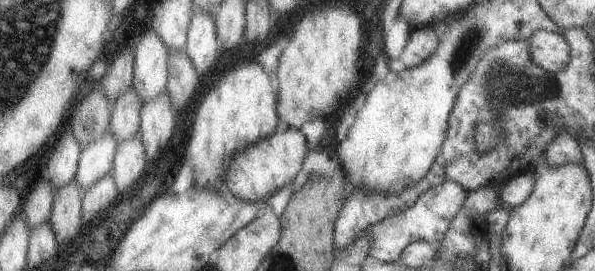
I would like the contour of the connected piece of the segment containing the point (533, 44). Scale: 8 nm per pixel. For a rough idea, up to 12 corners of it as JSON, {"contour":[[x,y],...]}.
{"contour":[[536,29],[526,40],[530,61],[548,74],[568,63],[557,32]]}

